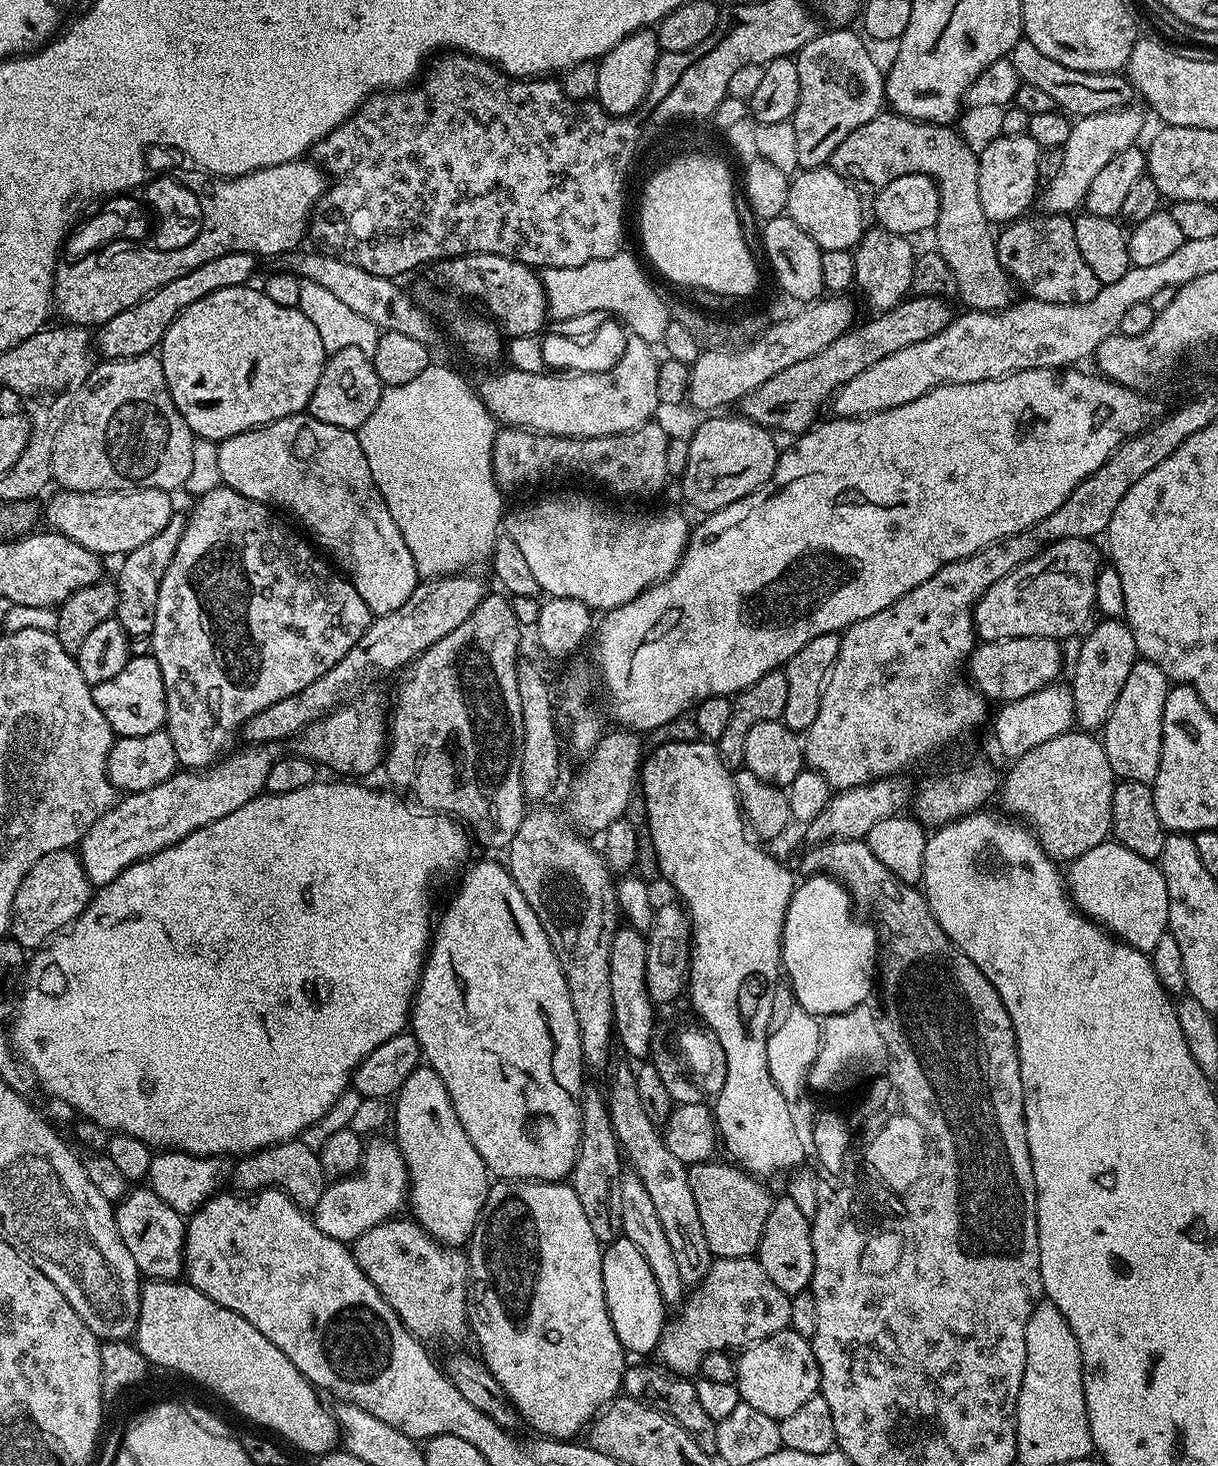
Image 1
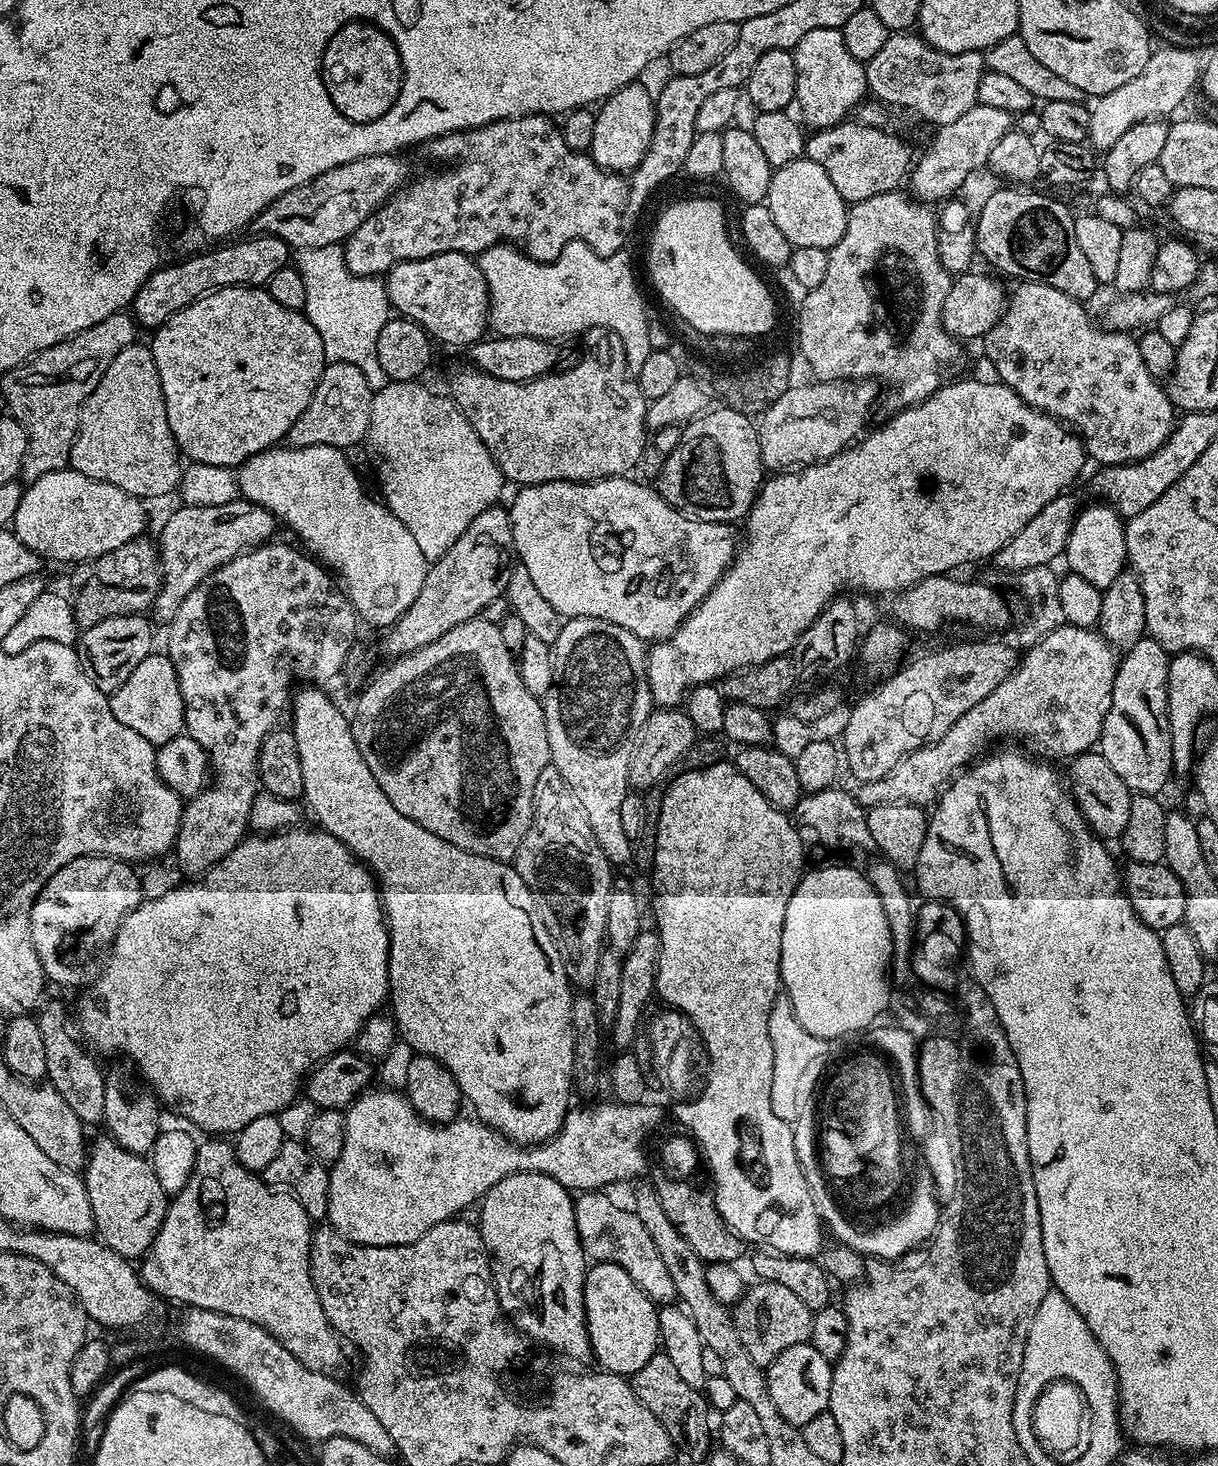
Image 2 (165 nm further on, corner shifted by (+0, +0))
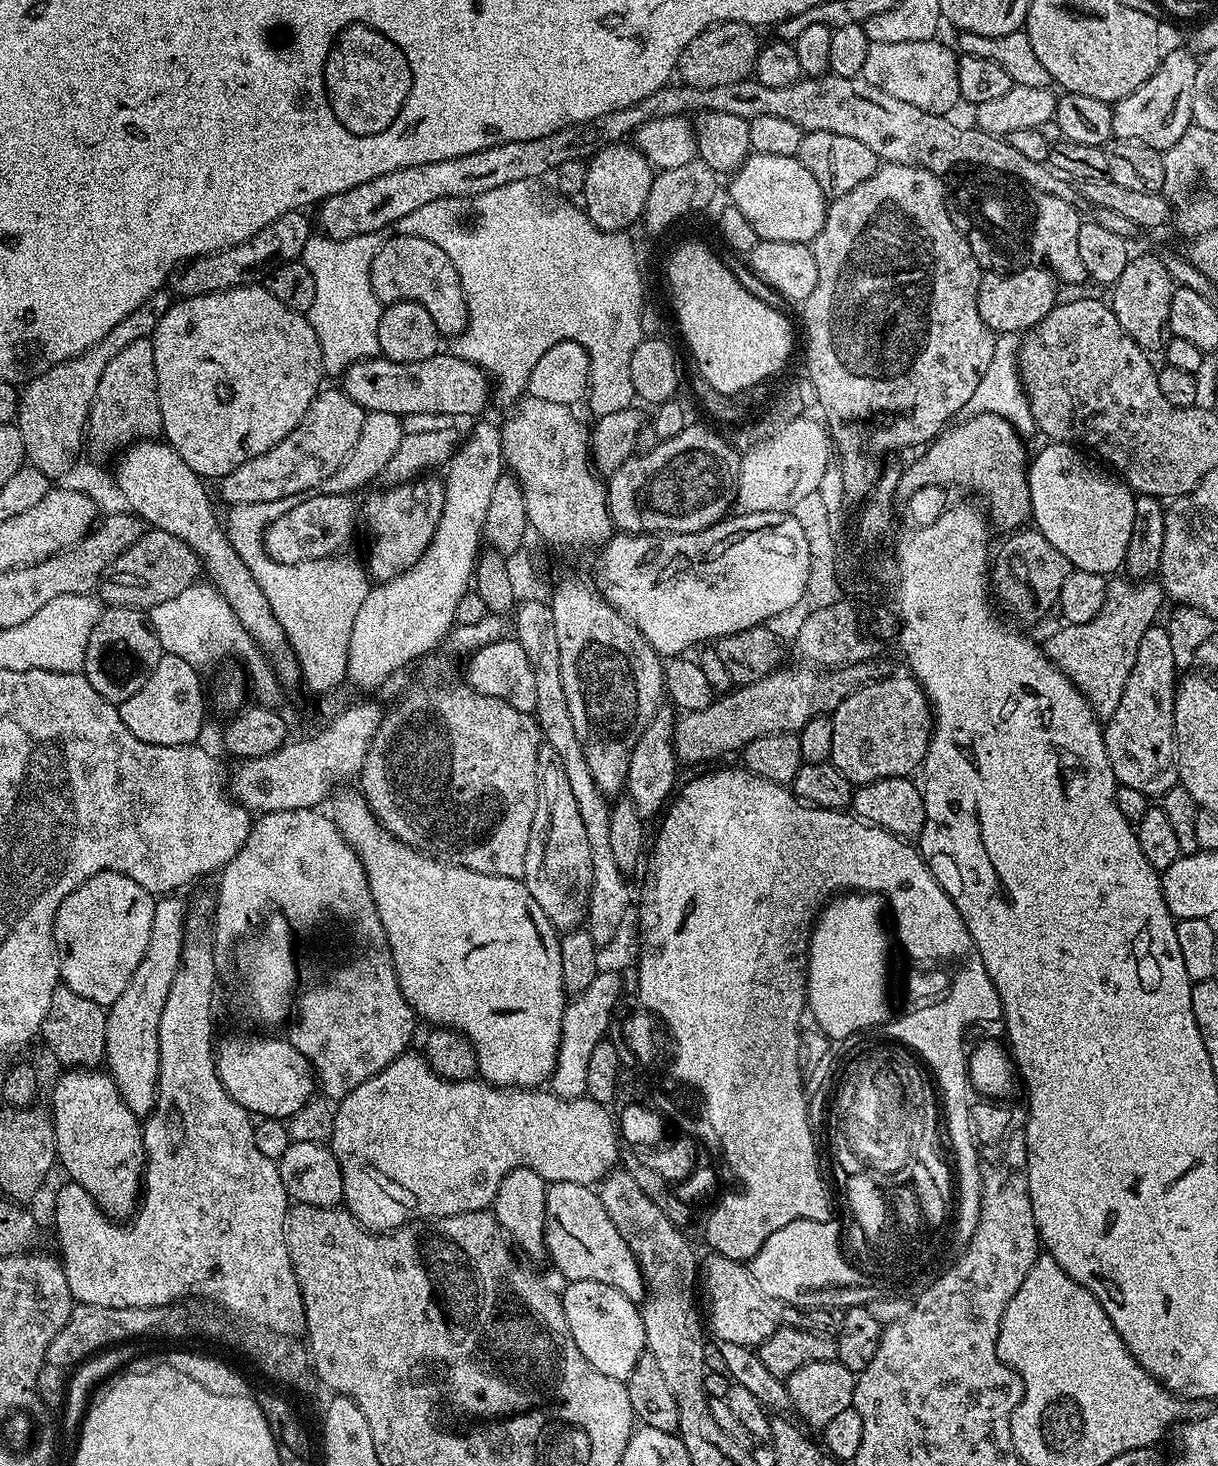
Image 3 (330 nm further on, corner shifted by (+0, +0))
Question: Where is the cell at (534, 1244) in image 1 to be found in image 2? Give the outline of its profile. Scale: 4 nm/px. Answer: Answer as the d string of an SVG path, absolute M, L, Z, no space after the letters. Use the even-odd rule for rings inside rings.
M515 1172L506 1178L502 1178L502 1182L498 1182L485 1195L483 1200L479 1201L480 1220L478 1219L478 1227L480 1229L480 1237L484 1243L484 1249L489 1254L492 1266L492 1279L496 1285L496 1297L500 1303L500 1308L504 1311L505 1316L516 1326L517 1332L528 1337L529 1341L545 1340L550 1347L561 1357L573 1356L576 1360L589 1359L592 1343L588 1340L588 1327L586 1327L586 1318L584 1317L584 1273L586 1271L586 1255L583 1246L580 1244L579 1232L575 1224L575 1206L574 1196L567 1188L563 1188L554 1178L550 1178L546 1174L538 1174L537 1172Z

